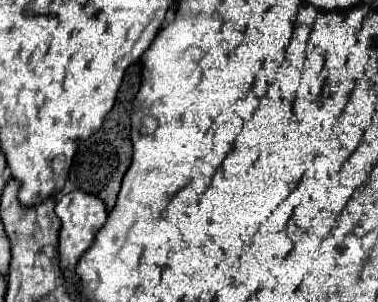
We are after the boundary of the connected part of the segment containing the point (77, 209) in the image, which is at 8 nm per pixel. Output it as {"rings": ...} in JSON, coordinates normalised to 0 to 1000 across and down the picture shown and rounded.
{"rings":[[[183,636],[172,642],[151,682],[146,682],[146,709],[161,722],[161,762],[156,762],[156,854],[161,854],[161,881],[177,894],[193,894],[193,874],[204,868],[204,854],[241,815],[257,762],[278,742],[283,728],[283,695],[278,695],[278,669],[257,649],[241,649],[230,636]]]}

